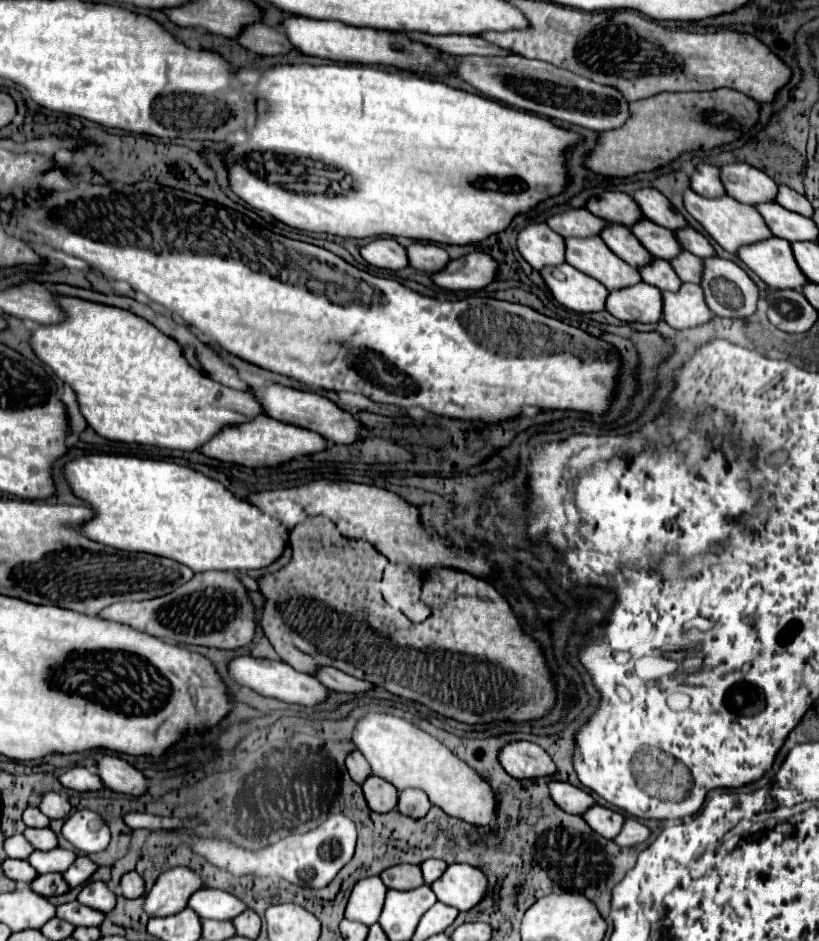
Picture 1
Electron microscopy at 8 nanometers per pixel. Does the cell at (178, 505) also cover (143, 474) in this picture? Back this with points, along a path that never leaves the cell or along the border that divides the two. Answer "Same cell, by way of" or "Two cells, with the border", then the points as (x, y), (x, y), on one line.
Same cell, by way of (164, 485)

